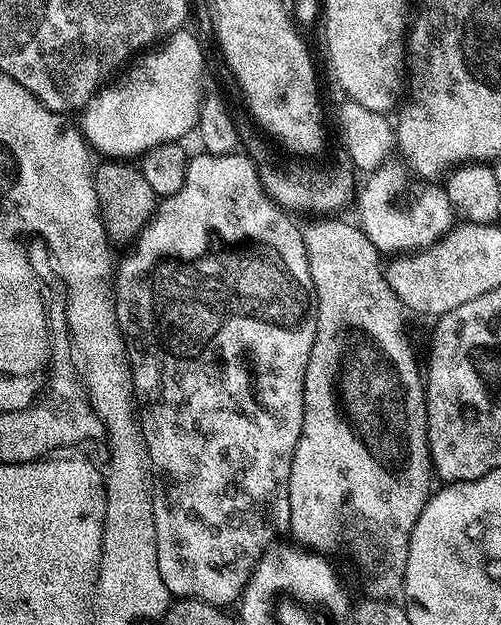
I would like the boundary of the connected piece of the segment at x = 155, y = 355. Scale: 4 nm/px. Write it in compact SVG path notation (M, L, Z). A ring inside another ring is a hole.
M208 154L194 155L187 166L187 178L183 178L183 190L179 194L164 197L158 203L154 217L146 225L144 231L137 238L133 253L125 261L118 263L115 268L115 291L117 294L117 321L121 327L121 336L125 339L125 348L129 352L129 365L133 371L133 395L136 400L135 407L141 421L141 433L147 442L149 461L153 467L155 483L153 486L153 509L155 510L155 538L157 539L157 557L159 558L159 574L163 574L163 586L167 586L170 597L182 600L202 600L208 604L218 606L236 605L249 585L249 579L257 569L257 563L265 556L270 548L278 543L281 535L289 532L291 522L291 502L289 501L289 479L291 478L291 462L293 451L301 437L303 430L303 410L305 409L305 375L307 362L311 354L311 346L315 342L317 333L317 287L311 282L311 266L305 243L301 237L301 228L296 224L294 217L279 205L268 198L260 184L257 174L257 165L245 154L231 156L210 156Z

